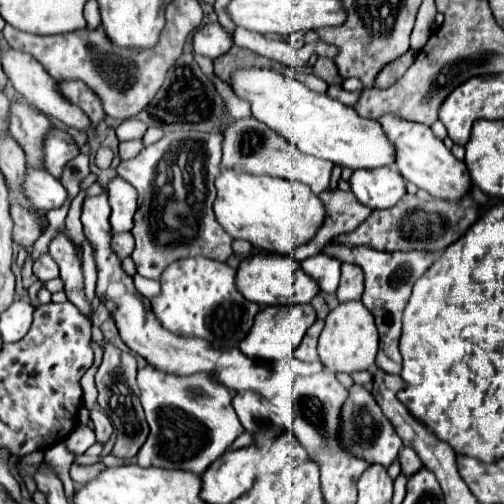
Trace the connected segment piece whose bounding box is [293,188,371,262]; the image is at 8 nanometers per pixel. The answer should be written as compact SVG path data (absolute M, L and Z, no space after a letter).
M323 190L319 194L321 202L327 208L327 220L325 226L321 226L321 230L317 232L317 236L313 238L313 242L307 242L305 246L299 246L293 254L293 258L297 262L303 262L311 256L317 256L321 252L321 248L335 238L337 234L343 234L345 230L355 230L361 222L365 222L365 218L371 214L369 208L361 206L357 202L357 198L353 198L351 192L343 192L343 190Z

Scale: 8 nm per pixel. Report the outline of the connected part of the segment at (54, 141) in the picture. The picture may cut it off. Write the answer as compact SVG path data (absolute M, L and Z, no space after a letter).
M51 128L47 132L45 142L43 142L43 166L53 178L61 180L65 164L73 160L77 154L79 154L79 148L67 132L59 128Z

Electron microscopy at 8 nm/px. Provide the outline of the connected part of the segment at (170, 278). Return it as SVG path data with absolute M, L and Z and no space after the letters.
M191 256L177 260L161 274L161 292L151 298L153 314L161 326L179 336L197 336L207 342L217 342L221 348L239 346L249 334L253 320L259 312L255 302L245 300L235 288L235 270L225 262L217 262L205 256Z

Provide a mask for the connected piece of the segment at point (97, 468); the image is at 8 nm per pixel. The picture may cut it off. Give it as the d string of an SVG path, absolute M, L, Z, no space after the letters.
M73 464L71 466L71 478L73 478L73 482L79 482L79 484L85 484L85 482L89 482L89 480L93 480L99 472L103 472L107 466L105 464L91 464L91 466L77 466L77 464Z

